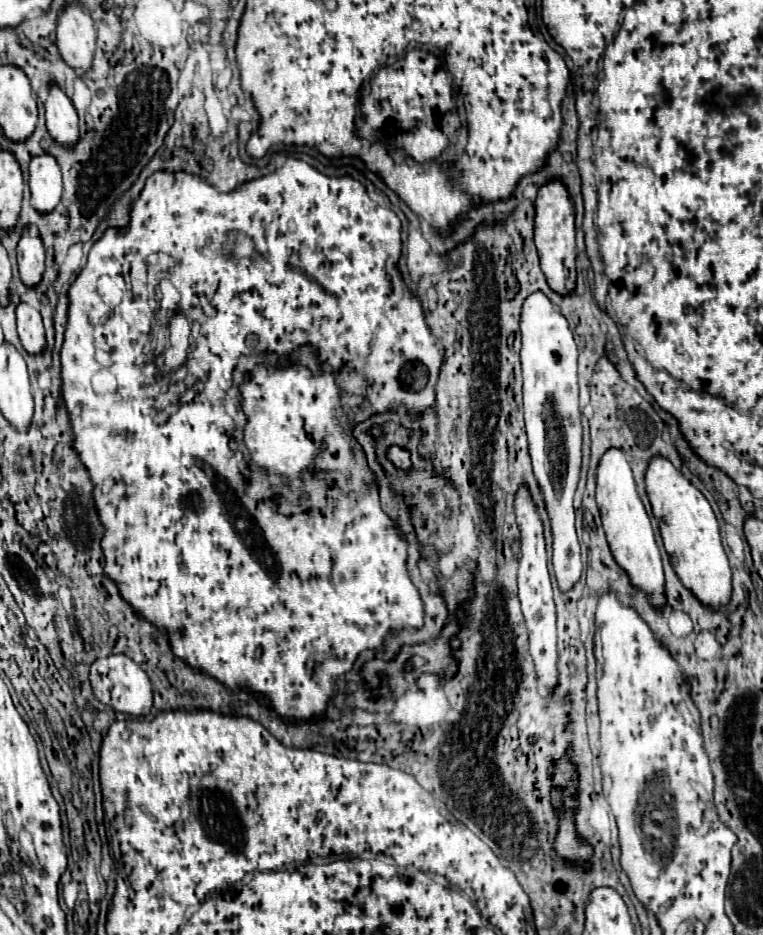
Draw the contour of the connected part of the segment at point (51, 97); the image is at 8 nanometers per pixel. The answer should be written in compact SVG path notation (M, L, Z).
M52 85L48 91L46 107L46 127L52 139L64 147L74 147L80 141L78 115L72 101L62 93L60 87Z

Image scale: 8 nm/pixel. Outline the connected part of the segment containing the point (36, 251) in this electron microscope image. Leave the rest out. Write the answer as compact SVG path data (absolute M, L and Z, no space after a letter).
M24 235L18 243L18 265L20 265L20 281L26 287L36 287L44 275L44 247L40 237Z

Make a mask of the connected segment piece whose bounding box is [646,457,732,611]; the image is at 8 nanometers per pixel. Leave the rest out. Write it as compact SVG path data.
M654 457L650 461L646 471L646 493L658 521L666 553L670 555L670 563L682 585L688 587L688 591L692 591L704 607L712 607L714 611L726 607L732 597L732 571L720 541L718 520L706 497L664 457Z

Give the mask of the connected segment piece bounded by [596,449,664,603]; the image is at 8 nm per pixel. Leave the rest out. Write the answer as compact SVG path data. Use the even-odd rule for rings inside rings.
M620 449L606 451L598 465L596 503L616 563L624 567L624 571L628 571L628 579L632 579L632 583L636 583L640 591L652 595L652 603L664 603L664 571L662 571L660 551L654 541L654 531L646 515L646 509L638 497L630 465L626 461L626 455Z

